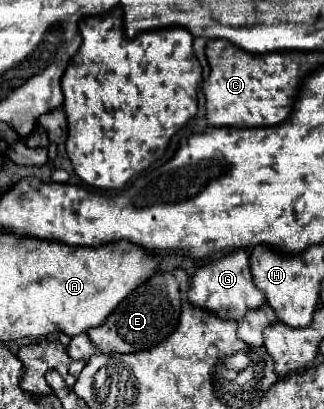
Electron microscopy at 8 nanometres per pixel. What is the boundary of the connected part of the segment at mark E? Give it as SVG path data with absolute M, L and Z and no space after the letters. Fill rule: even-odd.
M182 269L160 271L136 287L100 325L88 331L90 341L100 353L136 353L164 341L178 327L182 295L188 289L188 275Z

